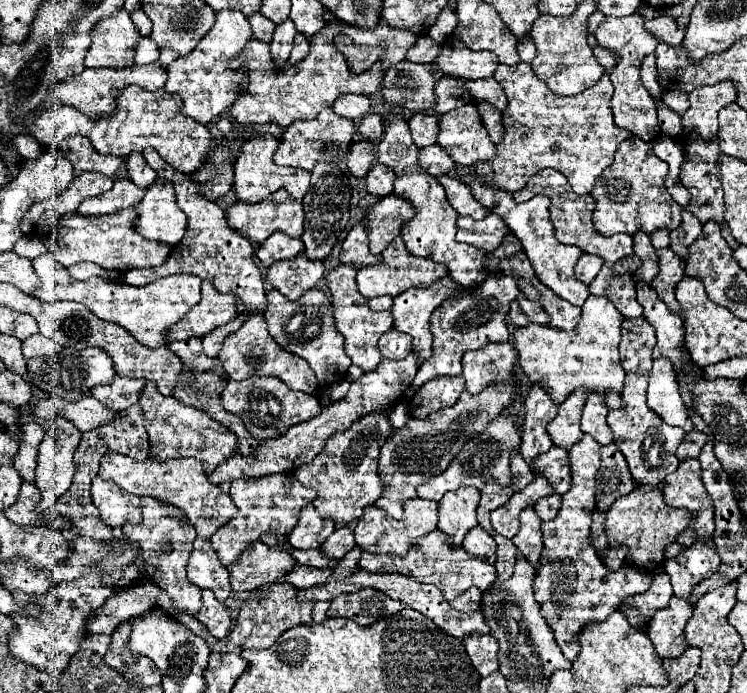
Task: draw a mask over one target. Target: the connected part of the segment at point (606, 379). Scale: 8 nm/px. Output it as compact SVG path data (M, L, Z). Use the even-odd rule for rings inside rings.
M588 296L588 302L582 306L580 324L570 332L532 322L524 328L516 328L516 352L520 368L530 382L546 382L548 394L556 404L564 402L564 398L578 386L588 388L588 400L582 414L582 432L594 436L600 446L612 442L612 430L606 424L608 410L602 406L602 394L606 394L608 388L622 392L624 384L624 370L618 356L622 320L624 316L608 298Z

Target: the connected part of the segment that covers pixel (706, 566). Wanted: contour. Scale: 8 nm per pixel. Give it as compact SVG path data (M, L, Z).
M694 540L690 548L686 548L678 558L670 560L664 566L666 574L672 580L674 594L682 600L690 600L692 588L710 578L720 566L720 556L714 548L714 542Z

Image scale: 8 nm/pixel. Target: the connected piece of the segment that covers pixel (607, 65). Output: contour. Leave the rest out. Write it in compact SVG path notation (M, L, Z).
M596 46L594 48L594 56L596 56L596 60L600 62L600 66L608 72L608 70L614 70L614 66L616 66L616 58L606 50L606 48L600 48L600 46Z

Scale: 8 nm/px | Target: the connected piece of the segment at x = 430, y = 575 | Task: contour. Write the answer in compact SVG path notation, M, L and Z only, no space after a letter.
M434 530L434 532L418 538L418 542L414 542L414 546L410 546L406 556L366 554L366 552L362 552L360 566L366 572L402 574L402 576L414 578L416 582L434 584L434 586L438 586L442 590L446 600L456 598L458 594L466 592L470 586L476 586L478 590L486 590L486 586L490 586L490 582L496 580L496 568L492 564L488 564L486 558L480 560L478 556L468 554L464 548L452 548L452 540L440 530Z

